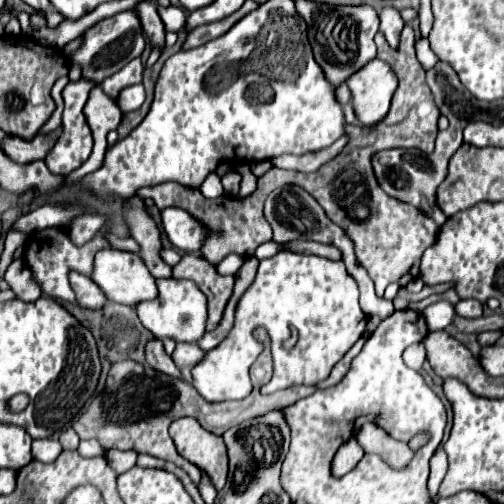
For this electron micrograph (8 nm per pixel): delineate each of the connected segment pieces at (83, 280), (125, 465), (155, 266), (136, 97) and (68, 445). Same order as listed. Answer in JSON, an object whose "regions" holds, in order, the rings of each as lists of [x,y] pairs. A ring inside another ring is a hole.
{"regions":[[[[74,272],[70,276],[70,284],[72,284],[72,290],[76,292],[76,298],[80,300],[82,308],[102,310],[106,306],[108,298],[104,296],[104,292],[88,276],[80,276],[78,272]]],[[[108,450],[106,452],[106,460],[108,464],[118,472],[118,474],[124,474],[128,472],[130,468],[136,466],[136,452],[128,450],[128,452],[122,452],[122,450]]],[[[136,196],[128,198],[124,214],[126,214],[126,222],[130,226],[132,238],[142,248],[140,256],[146,260],[146,266],[152,272],[152,276],[154,278],[172,278],[172,268],[160,260],[159,251],[162,248],[160,230],[156,228],[154,220],[146,214],[144,202]]],[[[136,84],[136,86],[128,86],[120,92],[118,96],[118,106],[122,112],[130,112],[130,110],[136,110],[144,104],[144,88],[142,84]]],[[[72,428],[64,430],[62,436],[60,436],[60,444],[64,450],[78,450],[78,444],[80,444],[80,438],[76,436],[76,432]]]]}

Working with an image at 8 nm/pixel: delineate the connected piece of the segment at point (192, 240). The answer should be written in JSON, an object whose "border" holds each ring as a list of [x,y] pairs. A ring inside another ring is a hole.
{"border":[[[180,208],[162,210],[162,226],[174,248],[182,252],[200,250],[200,244],[204,240],[204,228],[200,228],[200,224],[196,224],[196,220],[188,216],[188,212]]]}

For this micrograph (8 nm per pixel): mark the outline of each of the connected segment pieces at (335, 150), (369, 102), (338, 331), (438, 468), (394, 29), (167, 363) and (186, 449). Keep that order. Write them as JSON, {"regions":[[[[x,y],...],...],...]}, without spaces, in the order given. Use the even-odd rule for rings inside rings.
{"regions":[[[[344,134],[336,144],[332,144],[328,150],[320,150],[320,152],[306,152],[302,156],[292,156],[292,154],[284,154],[284,156],[278,156],[278,158],[272,158],[272,164],[276,168],[284,168],[284,170],[296,170],[296,172],[304,172],[304,174],[310,174],[310,172],[316,172],[320,170],[320,166],[324,166],[326,162],[334,160],[342,148],[348,144],[346,142],[348,134]]],[[[372,60],[348,80],[354,112],[362,126],[374,128],[386,118],[396,86],[396,74],[382,60]]],[[[278,252],[276,256],[262,260],[254,284],[238,302],[236,322],[228,338],[218,348],[206,352],[200,366],[192,370],[194,388],[208,402],[246,398],[252,392],[248,370],[264,350],[252,334],[258,326],[264,326],[272,338],[270,352],[274,360],[274,376],[268,384],[264,384],[262,394],[272,394],[296,384],[318,384],[326,380],[334,364],[366,330],[368,316],[360,310],[358,296],[358,284],[346,272],[342,260],[334,262],[294,252]],[[292,324],[298,330],[298,344],[292,350],[284,350],[282,342]]],[[[438,448],[430,460],[430,480],[428,480],[430,498],[438,496],[438,488],[446,476],[446,472],[448,472],[448,456],[446,456],[443,448]]],[[[384,8],[380,12],[380,32],[386,36],[388,44],[392,48],[398,48],[400,44],[400,32],[404,28],[404,22],[400,18],[400,12],[394,8]]],[[[152,340],[152,344],[148,344],[148,356],[146,356],[146,364],[150,364],[154,370],[168,374],[172,378],[180,378],[182,380],[182,372],[180,368],[172,362],[172,358],[164,352],[164,346],[160,340]]],[[[192,418],[174,420],[170,426],[170,436],[180,456],[206,472],[214,488],[222,490],[228,478],[228,452],[222,436],[204,430]]]]}

